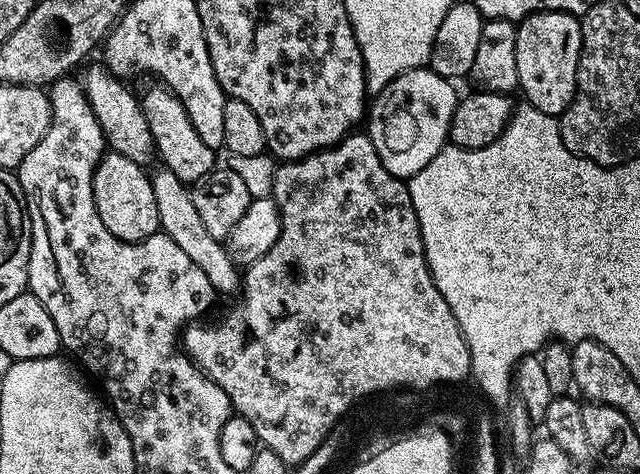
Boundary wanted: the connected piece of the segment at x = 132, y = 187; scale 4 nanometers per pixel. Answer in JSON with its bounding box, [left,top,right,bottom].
[91,151,160,244]

